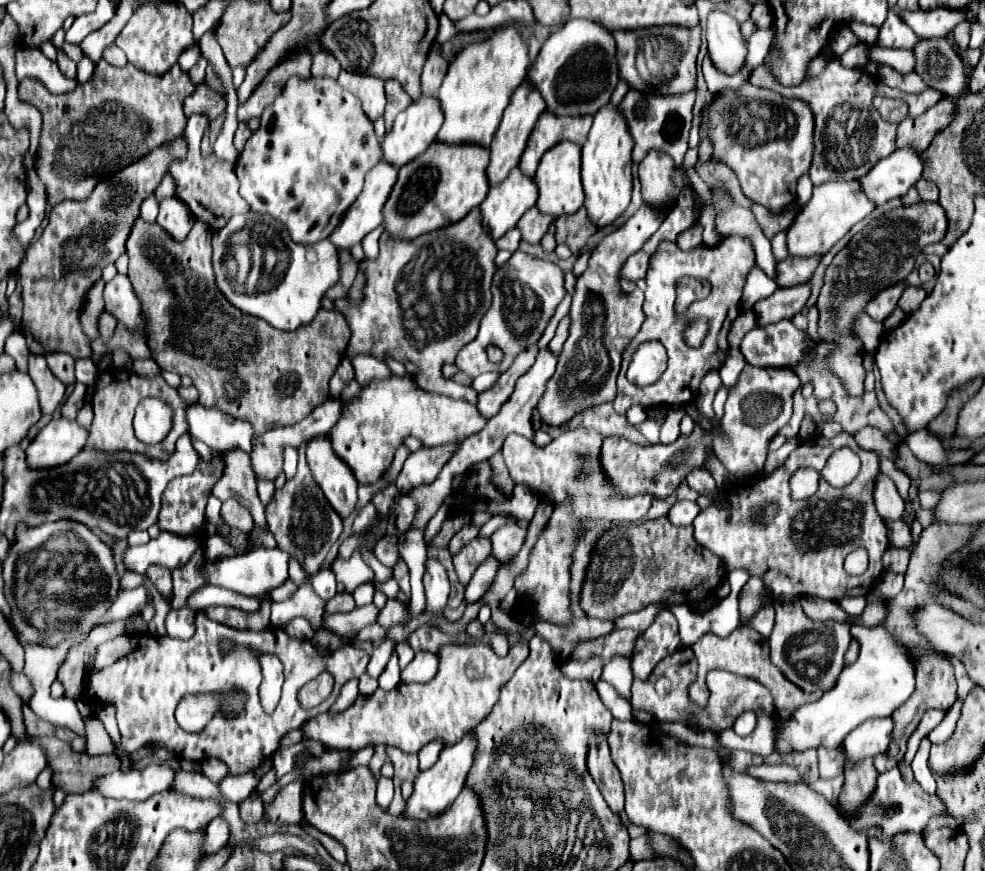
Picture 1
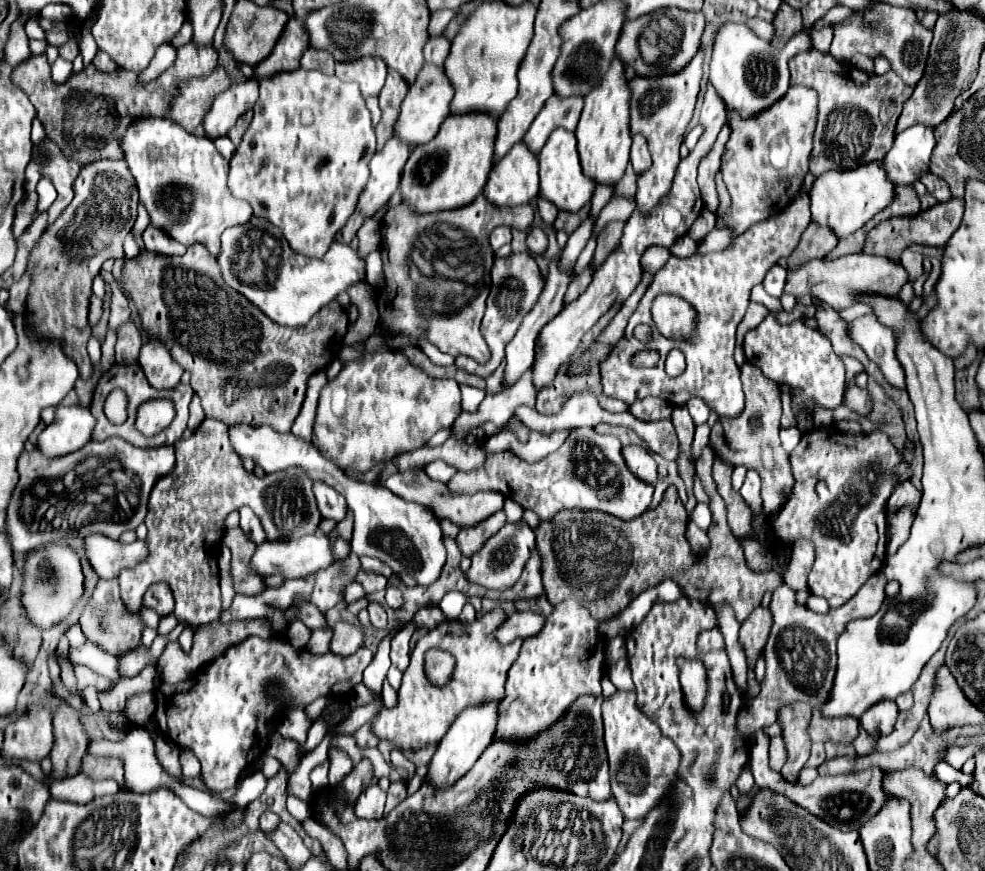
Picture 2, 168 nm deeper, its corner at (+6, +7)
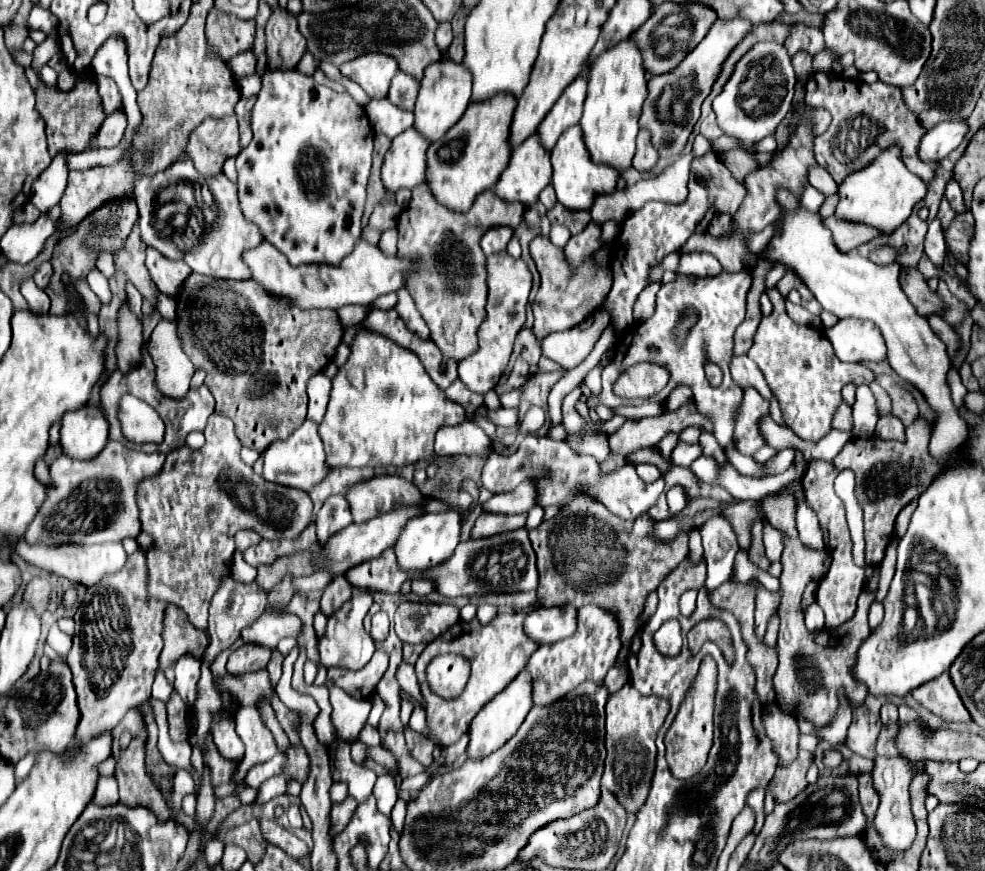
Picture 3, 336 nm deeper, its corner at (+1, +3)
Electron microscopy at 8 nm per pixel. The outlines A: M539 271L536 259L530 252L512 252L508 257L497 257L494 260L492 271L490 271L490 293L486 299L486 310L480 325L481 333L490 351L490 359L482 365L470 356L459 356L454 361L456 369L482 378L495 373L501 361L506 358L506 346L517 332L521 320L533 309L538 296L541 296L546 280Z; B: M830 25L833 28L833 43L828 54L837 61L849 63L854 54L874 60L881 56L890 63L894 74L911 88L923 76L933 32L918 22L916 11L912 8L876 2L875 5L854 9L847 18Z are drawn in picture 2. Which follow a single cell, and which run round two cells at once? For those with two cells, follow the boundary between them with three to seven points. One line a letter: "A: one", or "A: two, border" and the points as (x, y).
A: one
B: one

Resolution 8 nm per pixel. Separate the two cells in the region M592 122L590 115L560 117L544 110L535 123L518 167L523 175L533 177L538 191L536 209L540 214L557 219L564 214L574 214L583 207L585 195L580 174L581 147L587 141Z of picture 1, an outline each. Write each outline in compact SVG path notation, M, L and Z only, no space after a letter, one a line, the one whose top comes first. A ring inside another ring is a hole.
M544 110L539 116L531 135L527 140L525 151L519 162L523 175L533 177L541 157L559 142L571 142L579 147L587 141L593 117L560 117Z
M559 142L543 154L533 180L538 191L536 209L554 219L564 214L574 214L583 207L585 195L581 174L581 147L571 142Z

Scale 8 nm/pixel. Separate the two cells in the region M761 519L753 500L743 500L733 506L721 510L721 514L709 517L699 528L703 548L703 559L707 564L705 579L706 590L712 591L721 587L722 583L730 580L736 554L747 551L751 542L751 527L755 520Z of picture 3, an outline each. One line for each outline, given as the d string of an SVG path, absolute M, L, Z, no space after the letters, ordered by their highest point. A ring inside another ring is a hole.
M743 500L721 510L721 516L730 522L737 536L739 550L747 551L751 542L751 527L755 520L761 519L753 500Z
M721 514L709 517L699 528L703 559L707 564L706 590L712 591L730 580L736 554L737 536L730 522Z

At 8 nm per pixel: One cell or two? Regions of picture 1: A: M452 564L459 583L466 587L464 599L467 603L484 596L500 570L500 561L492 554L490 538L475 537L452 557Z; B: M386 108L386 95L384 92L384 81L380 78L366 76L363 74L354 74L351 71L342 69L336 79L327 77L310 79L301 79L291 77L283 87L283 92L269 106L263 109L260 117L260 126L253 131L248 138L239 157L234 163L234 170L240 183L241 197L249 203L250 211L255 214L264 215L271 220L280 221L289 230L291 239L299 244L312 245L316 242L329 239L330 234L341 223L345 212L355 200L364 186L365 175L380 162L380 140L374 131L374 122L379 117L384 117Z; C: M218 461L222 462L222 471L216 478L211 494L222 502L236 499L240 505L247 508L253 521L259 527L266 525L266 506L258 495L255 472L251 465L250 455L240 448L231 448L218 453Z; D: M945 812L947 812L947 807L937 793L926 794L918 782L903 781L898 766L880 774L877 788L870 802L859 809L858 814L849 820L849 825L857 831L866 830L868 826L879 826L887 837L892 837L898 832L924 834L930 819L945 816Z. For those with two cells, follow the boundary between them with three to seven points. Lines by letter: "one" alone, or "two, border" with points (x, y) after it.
A: two, border (491, 554), (488, 554), (475, 567), (466, 587)
B: two, border (336, 79), (340, 85), (359, 100), (362, 111), (373, 123)
C: one
D: one

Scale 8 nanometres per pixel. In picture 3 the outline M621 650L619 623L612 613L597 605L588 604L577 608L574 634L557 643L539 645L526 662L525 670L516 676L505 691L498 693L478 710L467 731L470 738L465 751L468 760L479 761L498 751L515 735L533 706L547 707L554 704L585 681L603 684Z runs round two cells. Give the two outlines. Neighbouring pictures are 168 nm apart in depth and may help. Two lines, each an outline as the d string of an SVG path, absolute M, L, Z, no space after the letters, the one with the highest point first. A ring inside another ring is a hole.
M588 604L577 608L577 627L574 634L557 643L539 645L526 662L525 671L531 678L533 706L547 707L554 704L585 681L603 684L621 650L619 623L612 613L597 605Z
M522 670L516 676L516 679L506 687L505 691L498 693L494 699L491 699L482 709L478 710L467 731L470 738L465 751L466 755L468 755L468 760L479 761L486 758L488 755L493 754L494 751L498 751L515 735L524 718L533 707L531 691L530 674Z

